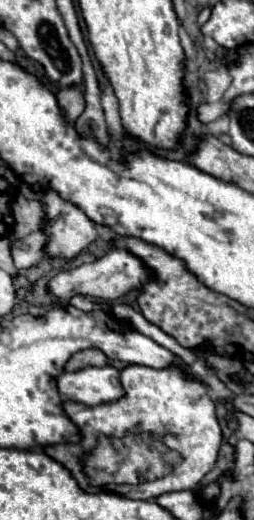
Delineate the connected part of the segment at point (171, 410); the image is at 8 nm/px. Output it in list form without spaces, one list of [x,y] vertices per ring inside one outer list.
[[[129,365],[121,371],[121,383],[125,395],[115,403],[101,403],[89,407],[83,403],[65,401],[63,411],[77,427],[81,441],[47,445],[43,447],[43,451],[55,461],[61,461],[61,455],[81,455],[83,451],[93,449],[99,433],[109,437],[125,437],[129,433],[151,433],[159,441],[165,441],[169,449],[177,451],[181,463],[177,463],[173,471],[163,479],[139,485],[115,485],[115,493],[129,499],[155,499],[163,493],[195,489],[199,481],[205,477],[205,473],[209,473],[209,469],[215,465],[219,445],[223,439],[215,417],[215,405],[209,399],[203,381],[185,377],[177,367],[157,371],[143,365]]]

